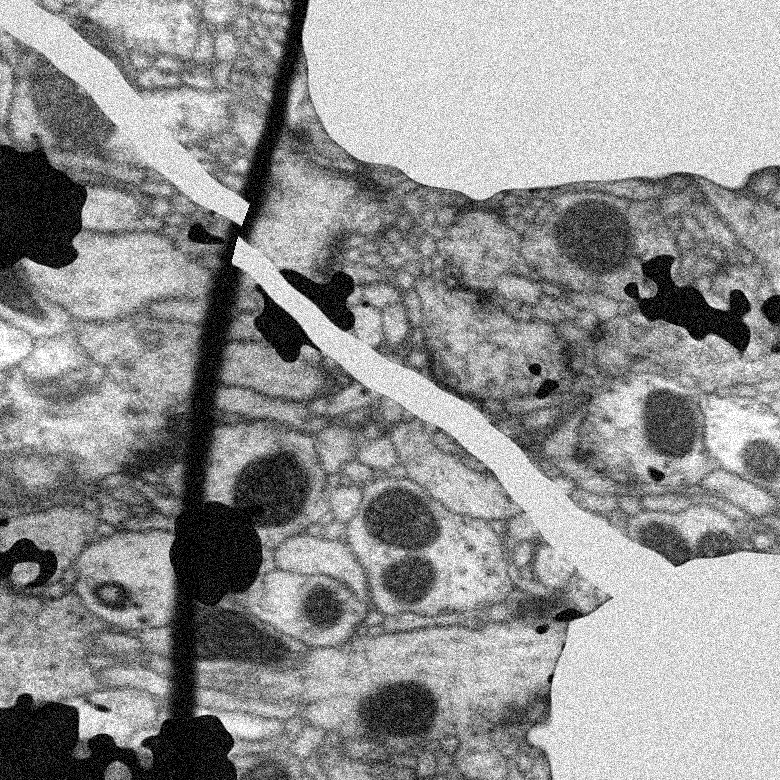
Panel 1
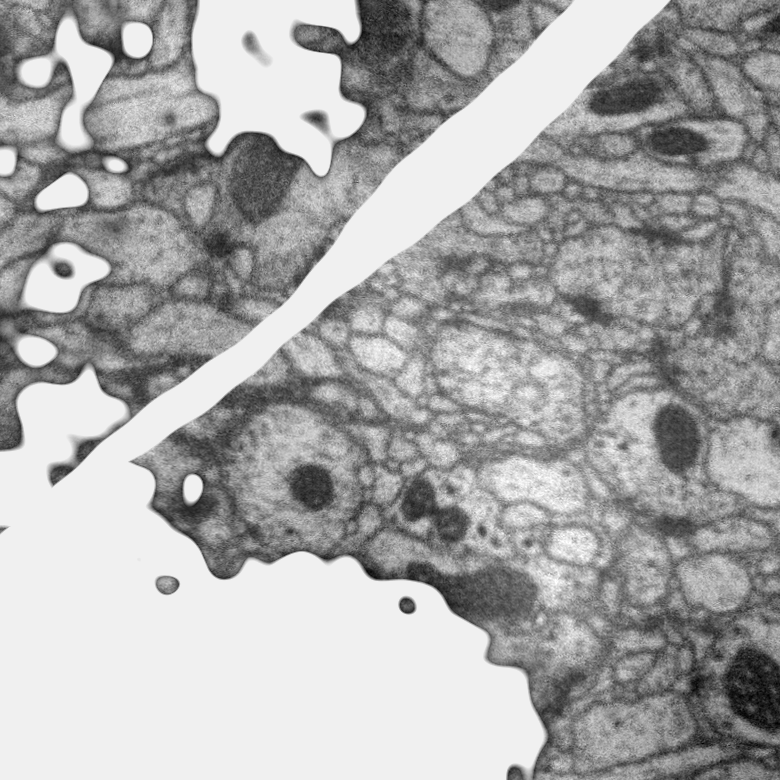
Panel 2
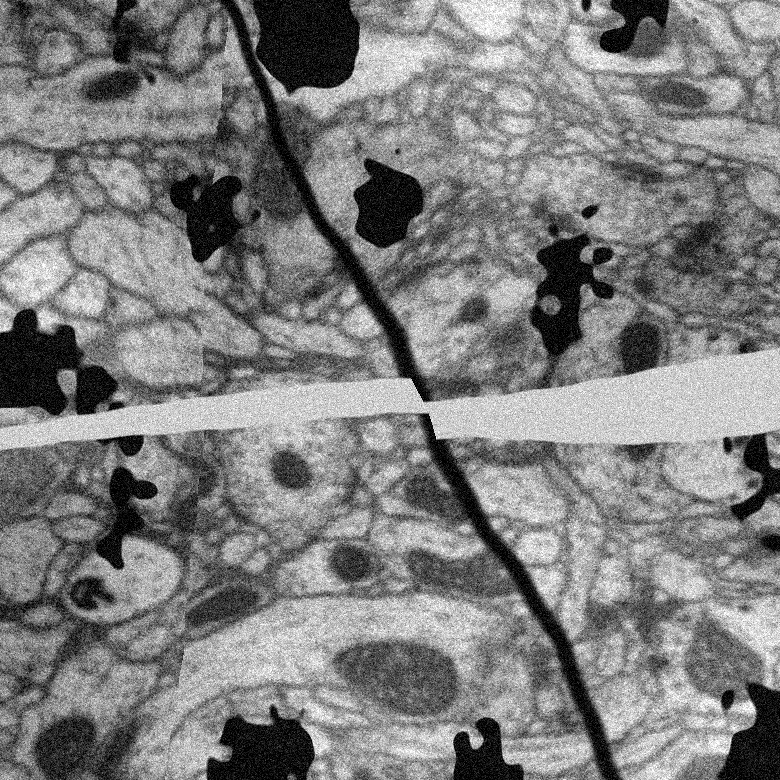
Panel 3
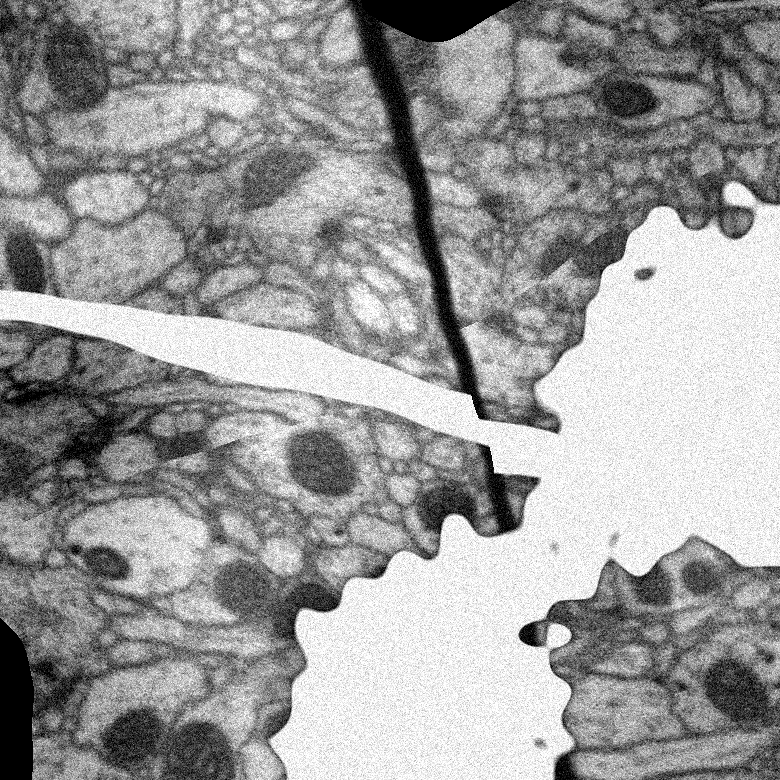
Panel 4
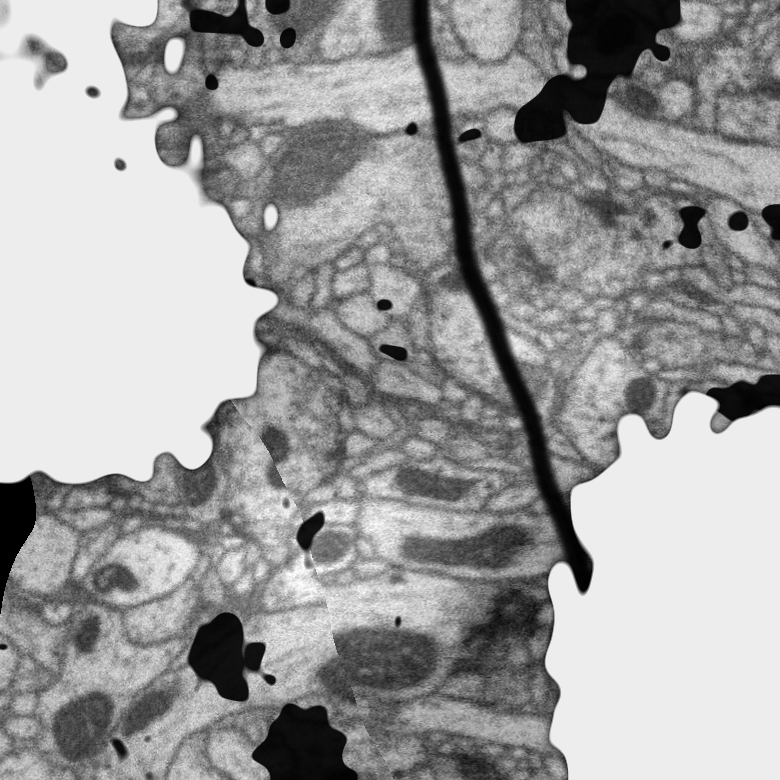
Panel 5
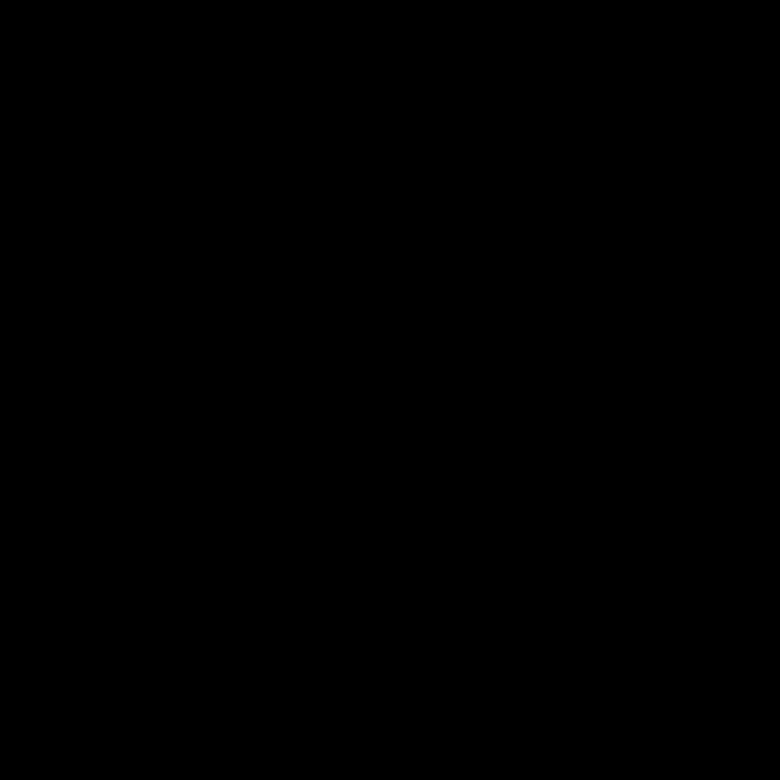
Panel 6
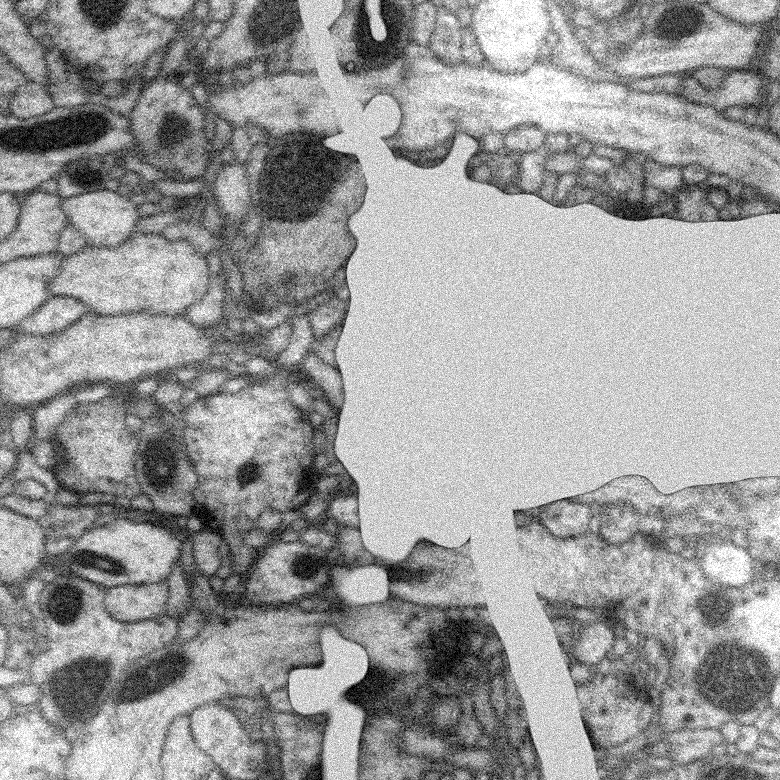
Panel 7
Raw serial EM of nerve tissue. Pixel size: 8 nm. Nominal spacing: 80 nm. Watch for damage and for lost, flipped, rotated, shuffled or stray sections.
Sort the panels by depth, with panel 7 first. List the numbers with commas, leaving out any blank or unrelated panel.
7, 5, 3, 2, 4, 1

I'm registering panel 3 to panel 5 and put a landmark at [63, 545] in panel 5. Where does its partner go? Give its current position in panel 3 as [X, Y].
[41, 550]

